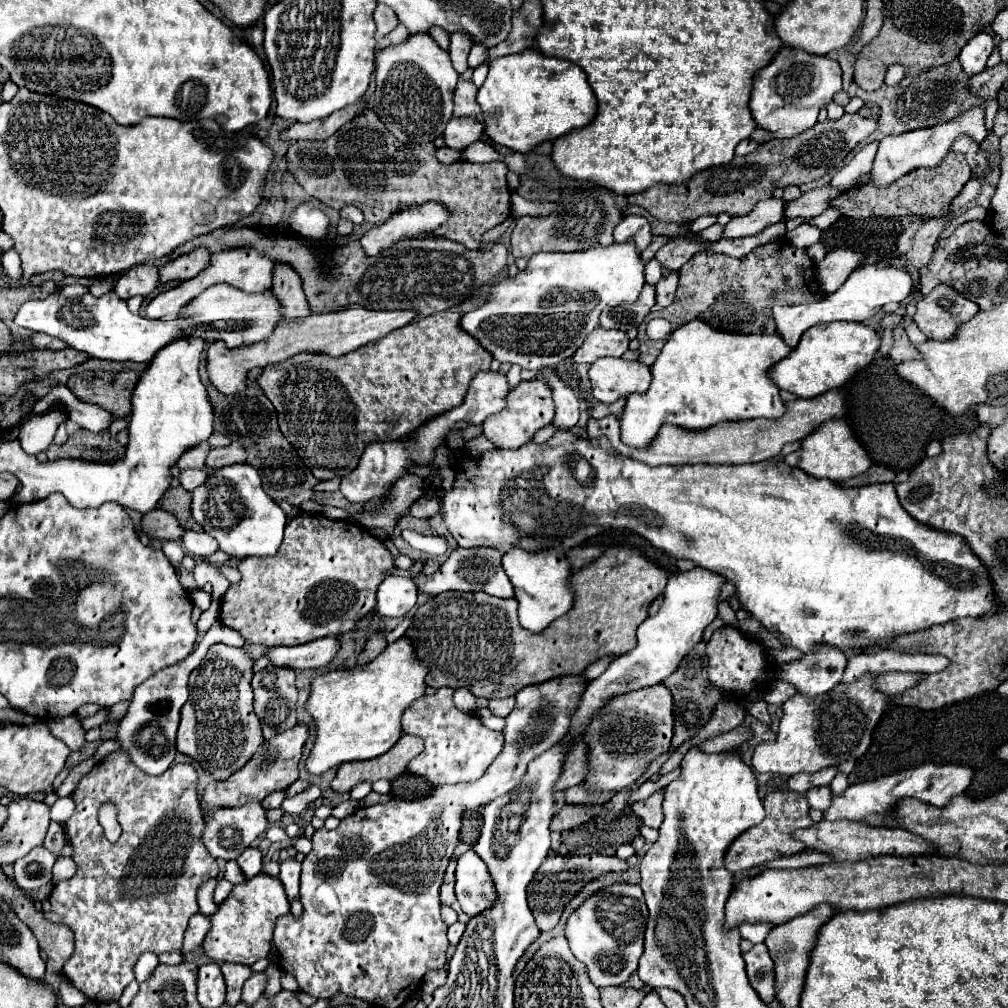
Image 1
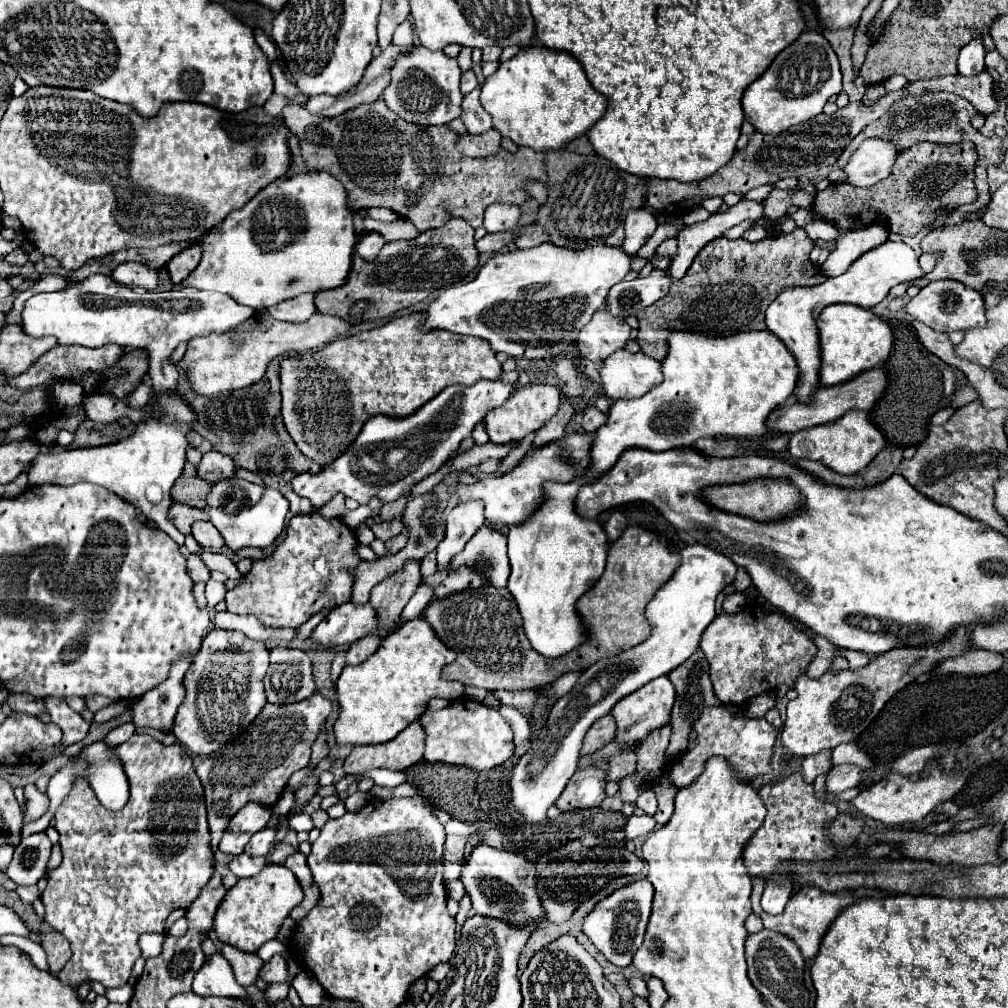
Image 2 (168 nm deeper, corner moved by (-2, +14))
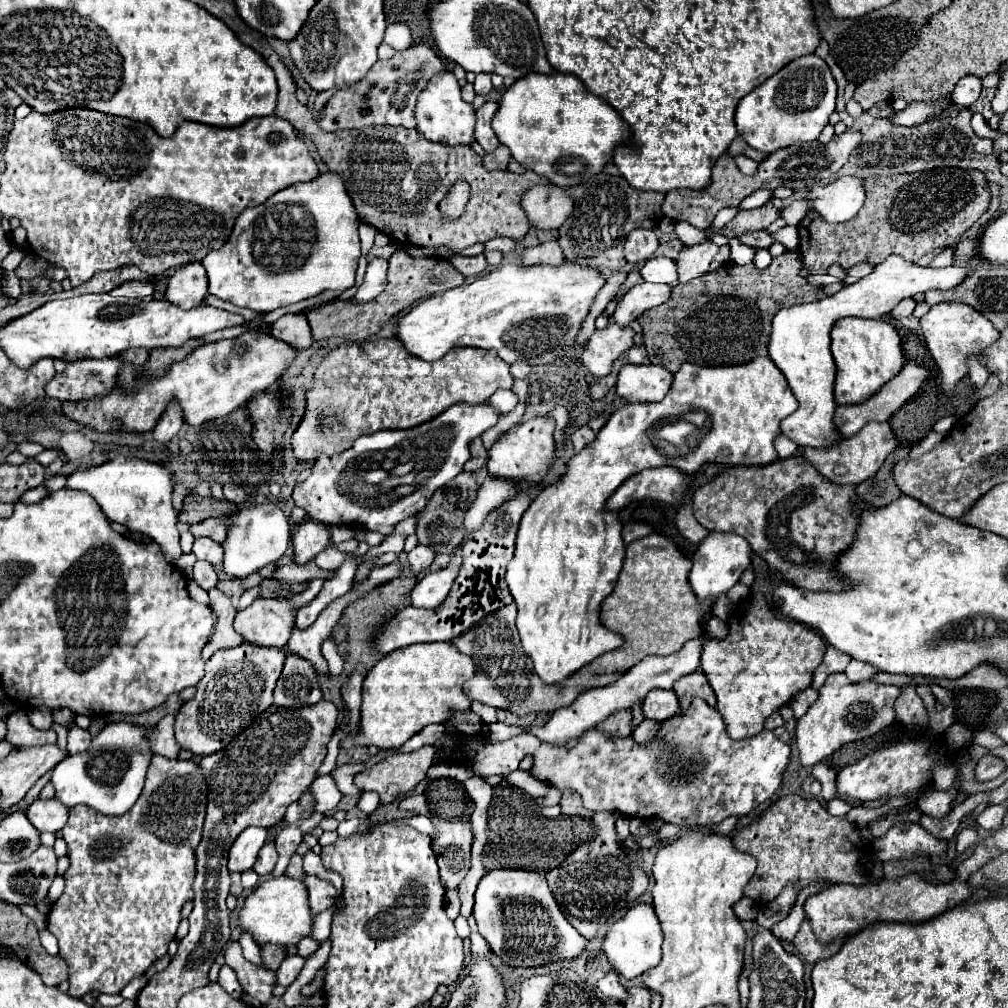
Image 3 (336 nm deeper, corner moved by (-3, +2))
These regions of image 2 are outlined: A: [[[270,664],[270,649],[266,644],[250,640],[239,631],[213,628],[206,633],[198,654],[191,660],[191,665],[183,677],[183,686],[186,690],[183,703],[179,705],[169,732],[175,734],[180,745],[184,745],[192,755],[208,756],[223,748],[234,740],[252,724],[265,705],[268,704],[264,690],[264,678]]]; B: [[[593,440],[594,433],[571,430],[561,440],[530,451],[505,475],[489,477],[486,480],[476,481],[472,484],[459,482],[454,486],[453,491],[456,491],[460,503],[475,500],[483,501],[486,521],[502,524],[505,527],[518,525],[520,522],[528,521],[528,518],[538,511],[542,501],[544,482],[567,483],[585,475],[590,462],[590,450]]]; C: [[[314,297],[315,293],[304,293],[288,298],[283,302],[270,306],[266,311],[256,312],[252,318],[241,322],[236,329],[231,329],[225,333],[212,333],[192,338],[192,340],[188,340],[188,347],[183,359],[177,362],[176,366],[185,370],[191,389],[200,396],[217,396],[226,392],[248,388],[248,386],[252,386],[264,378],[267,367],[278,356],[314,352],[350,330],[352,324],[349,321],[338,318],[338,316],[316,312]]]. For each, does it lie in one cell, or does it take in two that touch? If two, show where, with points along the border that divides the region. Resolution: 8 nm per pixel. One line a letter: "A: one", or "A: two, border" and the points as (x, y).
A: one
B: one
C: two, border (265, 311), (276, 319), (293, 322), (304, 321), (315, 312)

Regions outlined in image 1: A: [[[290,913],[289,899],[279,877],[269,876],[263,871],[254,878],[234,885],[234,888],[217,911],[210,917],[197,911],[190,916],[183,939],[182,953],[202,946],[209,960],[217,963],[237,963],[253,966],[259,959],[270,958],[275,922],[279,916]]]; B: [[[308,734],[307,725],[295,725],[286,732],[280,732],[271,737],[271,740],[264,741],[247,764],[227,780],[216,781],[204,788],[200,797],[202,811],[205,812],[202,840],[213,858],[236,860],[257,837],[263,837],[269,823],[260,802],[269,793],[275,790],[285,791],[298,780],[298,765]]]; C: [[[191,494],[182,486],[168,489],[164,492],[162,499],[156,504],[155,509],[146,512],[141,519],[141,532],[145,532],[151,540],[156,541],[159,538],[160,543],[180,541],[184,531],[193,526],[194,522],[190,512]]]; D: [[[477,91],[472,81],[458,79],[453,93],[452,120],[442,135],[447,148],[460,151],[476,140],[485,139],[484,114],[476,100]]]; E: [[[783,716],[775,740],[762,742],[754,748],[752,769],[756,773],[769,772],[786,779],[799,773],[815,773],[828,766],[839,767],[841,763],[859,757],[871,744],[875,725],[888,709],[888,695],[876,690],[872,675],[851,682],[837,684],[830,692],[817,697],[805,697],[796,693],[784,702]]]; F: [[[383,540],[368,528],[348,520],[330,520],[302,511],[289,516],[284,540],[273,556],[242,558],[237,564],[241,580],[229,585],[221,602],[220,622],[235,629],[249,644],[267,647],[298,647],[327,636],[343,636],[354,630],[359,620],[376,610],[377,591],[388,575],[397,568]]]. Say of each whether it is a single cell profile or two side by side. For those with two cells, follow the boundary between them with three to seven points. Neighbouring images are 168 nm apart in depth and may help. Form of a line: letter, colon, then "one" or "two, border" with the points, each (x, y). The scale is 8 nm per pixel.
A: two, border (210, 917), (209, 929), (200, 945)
B: two, border (259, 803), (250, 802), (237, 806), (217, 806), (205, 812)
C: two, border (156, 507), (168, 511), (185, 529)
D: two, border (452, 118), (469, 116), (477, 119), (482, 124)
E: one
F: one

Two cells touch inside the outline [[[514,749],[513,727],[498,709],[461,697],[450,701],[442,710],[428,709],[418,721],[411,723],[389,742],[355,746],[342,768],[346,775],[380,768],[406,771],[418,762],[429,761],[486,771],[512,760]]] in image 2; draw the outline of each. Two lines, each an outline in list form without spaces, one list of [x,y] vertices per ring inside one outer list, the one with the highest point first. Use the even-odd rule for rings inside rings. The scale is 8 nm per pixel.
[[[461,697],[450,701],[442,710],[428,709],[419,717],[418,722],[426,732],[424,761],[486,771],[512,760],[515,749],[513,727],[498,709]]]
[[[416,721],[389,742],[355,746],[344,760],[342,768],[346,775],[380,768],[406,771],[410,766],[424,761],[425,746],[425,729]]]

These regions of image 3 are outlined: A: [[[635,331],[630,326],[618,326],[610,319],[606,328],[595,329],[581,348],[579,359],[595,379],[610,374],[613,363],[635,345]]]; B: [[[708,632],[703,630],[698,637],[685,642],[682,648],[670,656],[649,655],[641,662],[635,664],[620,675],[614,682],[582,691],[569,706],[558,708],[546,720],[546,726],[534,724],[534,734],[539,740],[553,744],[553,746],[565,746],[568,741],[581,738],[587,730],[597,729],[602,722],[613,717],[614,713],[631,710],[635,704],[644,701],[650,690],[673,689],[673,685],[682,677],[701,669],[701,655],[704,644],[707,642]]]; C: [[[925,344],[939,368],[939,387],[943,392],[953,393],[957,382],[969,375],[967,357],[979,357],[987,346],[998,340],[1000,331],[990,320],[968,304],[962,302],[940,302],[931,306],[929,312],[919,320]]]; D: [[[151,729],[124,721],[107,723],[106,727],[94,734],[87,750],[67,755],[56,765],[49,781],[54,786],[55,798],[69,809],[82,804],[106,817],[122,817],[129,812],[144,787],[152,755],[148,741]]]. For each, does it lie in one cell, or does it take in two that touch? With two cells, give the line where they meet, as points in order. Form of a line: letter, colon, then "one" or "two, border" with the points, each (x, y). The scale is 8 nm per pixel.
A: one
B: one
C: one
D: one

